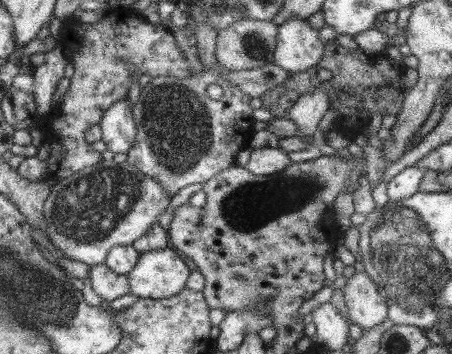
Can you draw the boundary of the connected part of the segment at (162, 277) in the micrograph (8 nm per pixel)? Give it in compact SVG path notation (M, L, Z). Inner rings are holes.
M172 249L140 255L137 266L129 273L131 295L141 299L161 300L174 297L185 289L192 270Z

